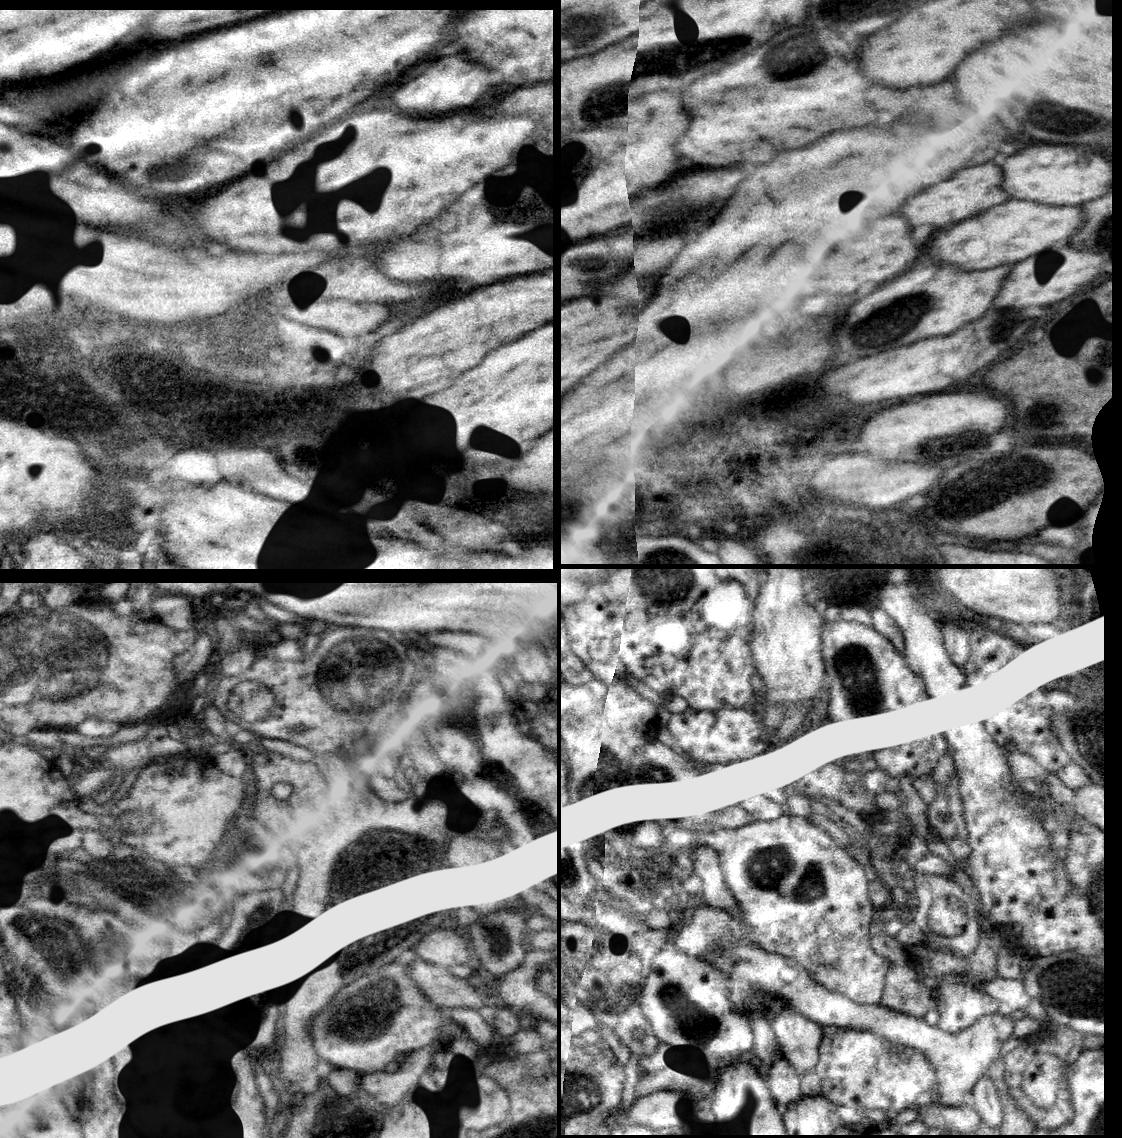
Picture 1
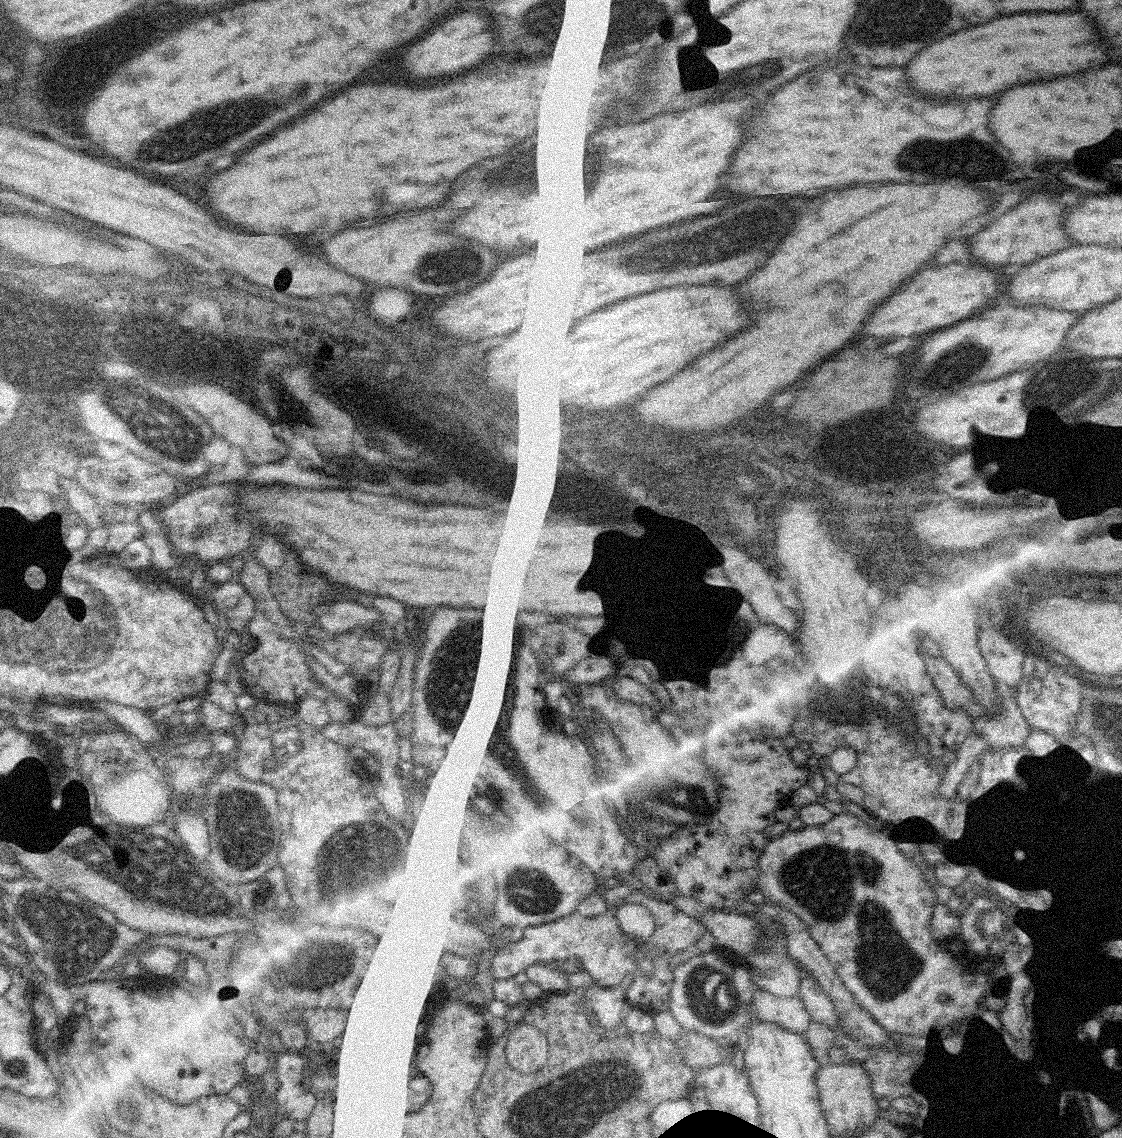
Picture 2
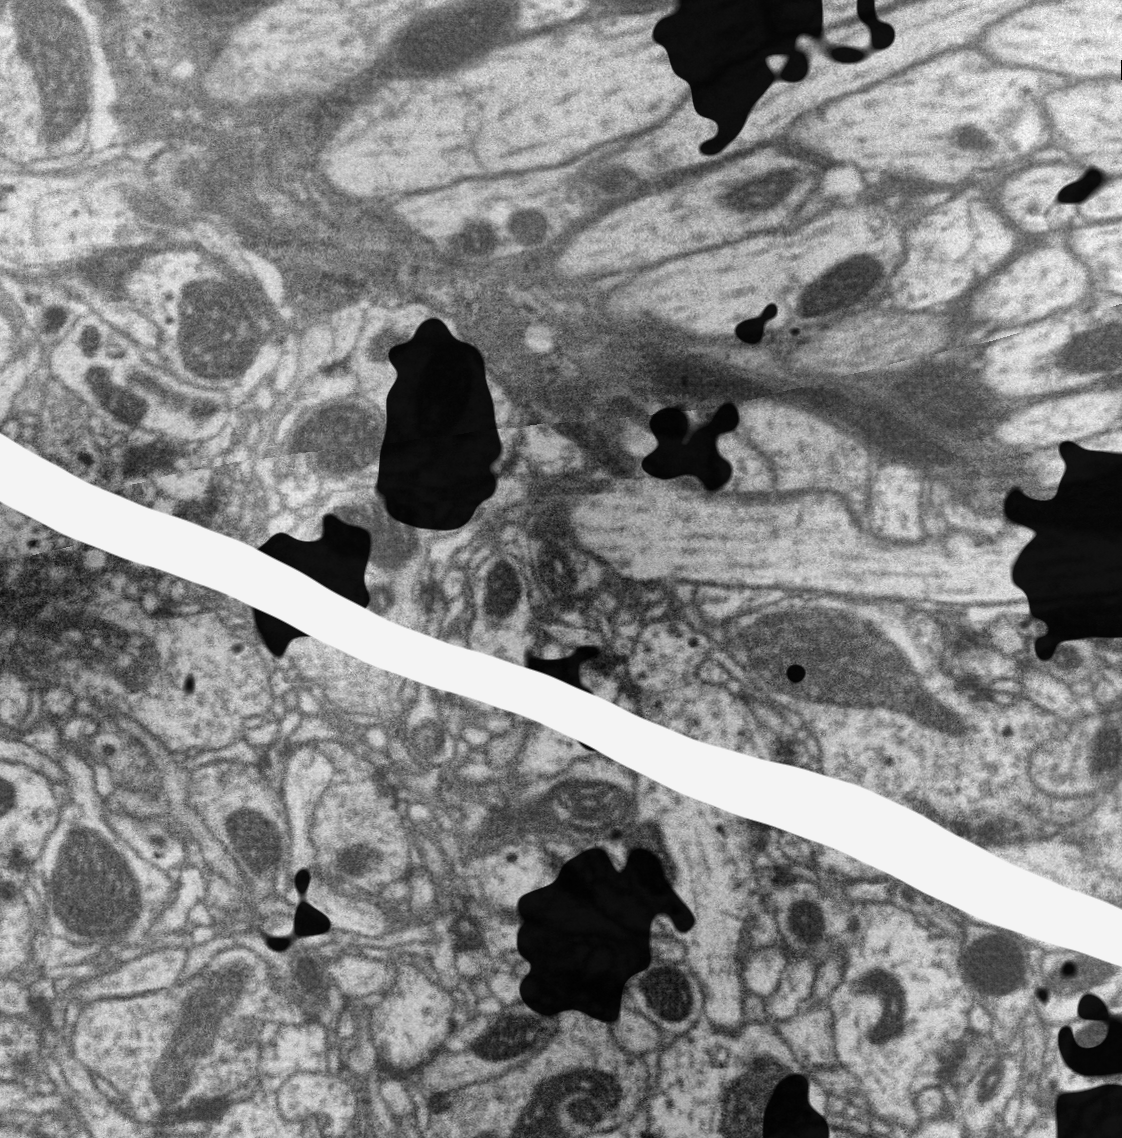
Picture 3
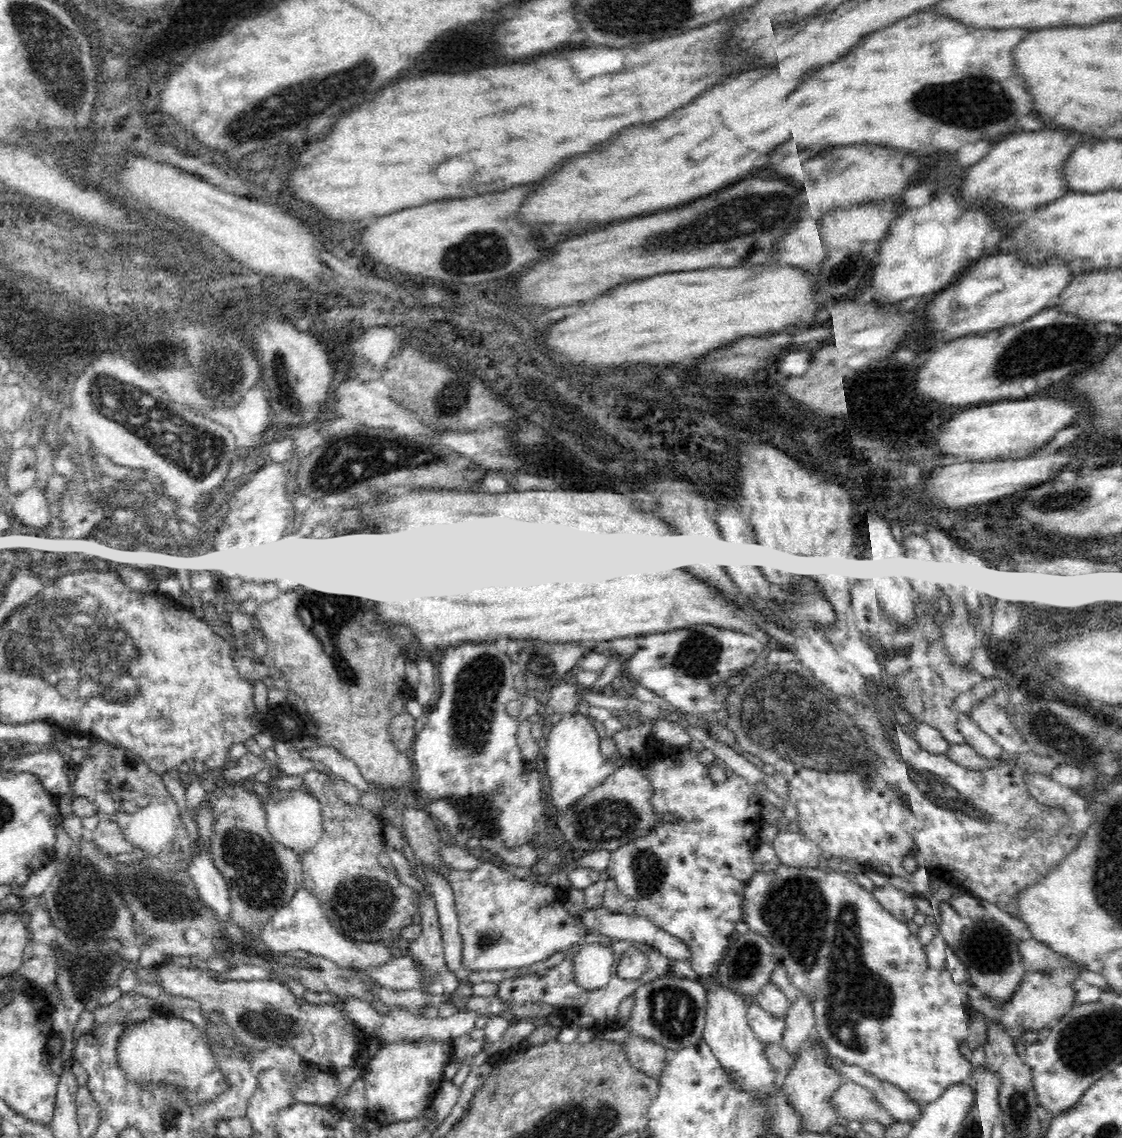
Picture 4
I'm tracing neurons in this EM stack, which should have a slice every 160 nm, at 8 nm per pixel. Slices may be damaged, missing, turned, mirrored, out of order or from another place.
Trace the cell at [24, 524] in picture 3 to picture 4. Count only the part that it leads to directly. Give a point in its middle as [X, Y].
[32, 507]

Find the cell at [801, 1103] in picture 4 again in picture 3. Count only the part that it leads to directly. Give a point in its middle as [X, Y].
[809, 1034]

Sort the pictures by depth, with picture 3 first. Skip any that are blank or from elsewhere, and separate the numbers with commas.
3, 4, 2, 1

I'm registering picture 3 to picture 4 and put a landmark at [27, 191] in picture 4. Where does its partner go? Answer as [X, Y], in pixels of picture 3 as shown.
[20, 163]

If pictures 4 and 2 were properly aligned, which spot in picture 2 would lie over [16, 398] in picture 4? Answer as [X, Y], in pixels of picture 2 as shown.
[8, 385]

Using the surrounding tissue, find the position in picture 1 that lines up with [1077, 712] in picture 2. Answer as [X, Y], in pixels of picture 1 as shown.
[1035, 707]

